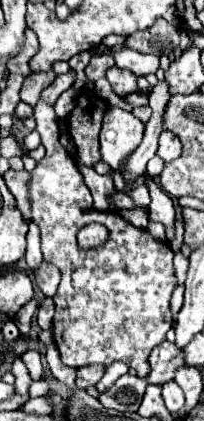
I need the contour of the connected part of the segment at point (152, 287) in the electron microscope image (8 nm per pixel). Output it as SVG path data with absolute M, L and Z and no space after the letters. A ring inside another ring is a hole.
M64 73L58 75L56 81L42 91L33 116L36 117L36 131L40 135L41 144L46 149L44 159L38 163L38 167L32 171L30 181L30 201L32 201L32 221L40 227L42 237L42 253L44 261L56 265L62 273L62 283L58 287L58 293L52 297L56 303L56 315L54 315L54 343L60 351L60 359L64 365L80 369L88 365L104 365L108 367L114 361L126 363L130 369L136 371L138 377L146 377L150 373L148 355L150 351L160 345L166 339L166 333L172 323L172 311L170 311L170 297L174 287L178 285L172 265L172 249L164 241L154 239L146 229L138 229L124 221L114 211L96 211L92 193L86 187L74 159L68 155L68 151L60 145L60 132L56 123L54 103L56 99L74 85L76 73ZM88 223L100 223L110 231L110 239L102 243L98 249L82 249L76 241L76 231L86 227Z

